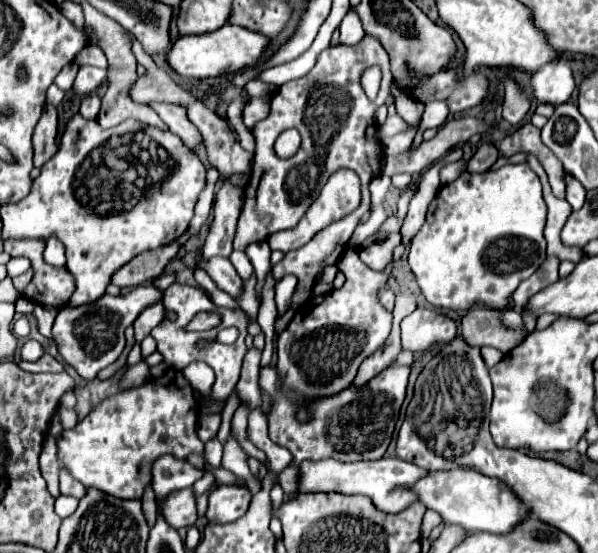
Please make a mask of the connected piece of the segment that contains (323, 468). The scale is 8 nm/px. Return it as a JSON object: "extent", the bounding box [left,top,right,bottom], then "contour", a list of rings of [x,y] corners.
{"extent":[300,458,428,514],"contour":[[[380,458],[374,462],[338,462],[338,460],[318,460],[304,462],[300,468],[300,490],[304,492],[340,492],[340,494],[362,494],[368,496],[380,512],[396,514],[408,506],[420,502],[412,486],[428,476],[428,470],[408,464],[400,458]]]}

